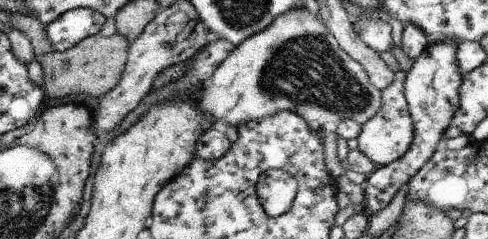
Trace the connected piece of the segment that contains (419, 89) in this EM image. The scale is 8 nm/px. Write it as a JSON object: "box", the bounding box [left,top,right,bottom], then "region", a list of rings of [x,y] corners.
{"box":[360,41,461,216],"region":[[[436,41],[427,43],[424,51],[416,57],[414,63],[406,72],[402,95],[408,105],[408,115],[412,119],[412,143],[406,149],[406,153],[389,163],[377,166],[362,183],[363,202],[360,207],[368,216],[380,209],[384,209],[394,193],[407,183],[418,171],[427,159],[432,157],[436,149],[436,143],[442,139],[444,129],[449,126],[456,109],[458,109],[458,86],[461,82],[460,71],[456,65],[456,47],[458,41]]]}

